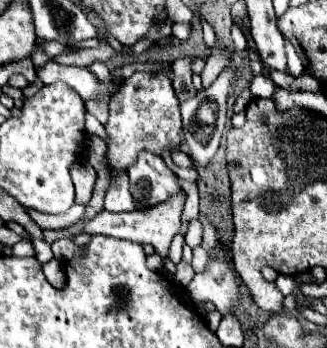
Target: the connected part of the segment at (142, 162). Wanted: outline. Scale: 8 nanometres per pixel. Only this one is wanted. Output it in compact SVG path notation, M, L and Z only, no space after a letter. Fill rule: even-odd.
M139 152L135 164L127 168L129 174L129 190L137 200L141 200L141 208L147 208L155 202L163 202L171 194L179 192L181 186L175 180L175 174L167 168L161 156L153 152Z

